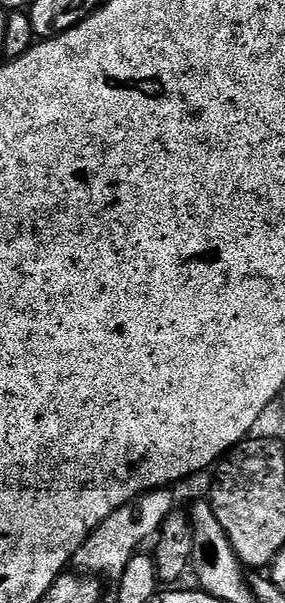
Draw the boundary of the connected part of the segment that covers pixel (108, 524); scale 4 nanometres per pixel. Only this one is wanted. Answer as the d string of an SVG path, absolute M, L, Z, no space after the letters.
M155 488L151 492L141 493L119 510L115 510L111 514L111 518L104 520L87 538L87 542L83 542L83 546L79 546L72 563L78 564L81 567L78 569L89 574L100 574L102 577L110 576L110 578L121 576L127 562L131 562L133 555L140 549L137 547L144 540L152 541L161 531L166 518L174 512L175 504L173 504L171 493L169 488Z

